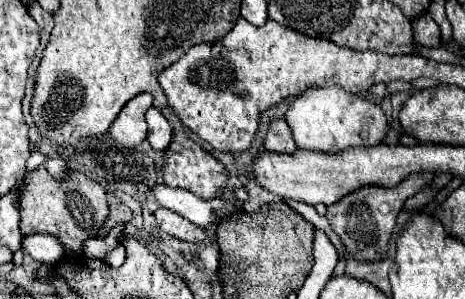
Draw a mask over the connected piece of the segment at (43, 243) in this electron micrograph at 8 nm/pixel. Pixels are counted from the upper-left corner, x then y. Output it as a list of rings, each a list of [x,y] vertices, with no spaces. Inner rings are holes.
[[[34,233],[34,235],[24,235],[22,237],[22,247],[38,261],[38,263],[56,263],[62,253],[64,245],[56,241],[56,237],[48,233]]]

